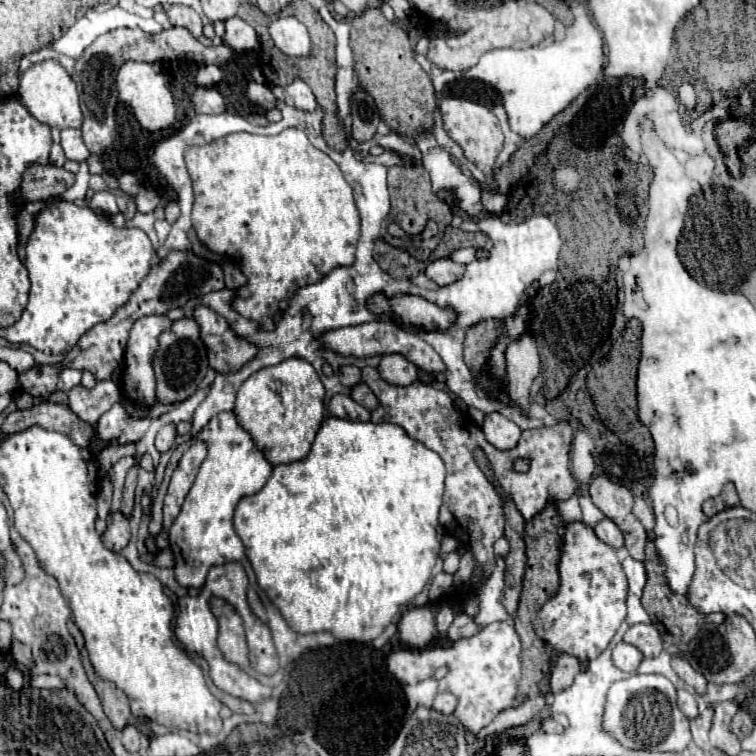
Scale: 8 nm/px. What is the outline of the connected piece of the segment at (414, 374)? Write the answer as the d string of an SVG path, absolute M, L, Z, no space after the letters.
M386 354L378 366L380 376L394 386L410 386L418 380L418 368L400 354Z

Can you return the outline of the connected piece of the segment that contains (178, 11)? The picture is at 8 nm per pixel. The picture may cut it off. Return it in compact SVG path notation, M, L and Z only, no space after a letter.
M172 6L168 12L166 12L172 22L172 26L182 26L182 28L188 28L196 38L202 36L202 20L200 16L188 8L188 6Z

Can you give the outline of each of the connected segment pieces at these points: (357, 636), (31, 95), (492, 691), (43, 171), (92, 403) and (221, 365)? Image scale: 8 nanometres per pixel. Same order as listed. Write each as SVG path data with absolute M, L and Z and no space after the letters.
M328 416L312 444L310 454L304 460L280 464L274 466L272 476L268 478L266 486L252 494L244 496L234 512L234 528L244 542L246 556L256 572L258 586L268 594L268 598L274 602L274 606L280 610L280 614L286 618L290 628L298 634L310 634L310 632L332 632L338 640L354 640L354 642L370 642L378 638L386 626L394 620L394 616L406 608L406 604L422 592L422 588L428 584L432 568L438 558L440 542L436 538L436 526L438 526L438 510L442 504L442 490L444 490L444 462L442 458L422 446L420 442L408 438L408 434L396 426L396 424L372 424L372 422L352 422L342 420L336 416Z
M44 60L40 64L32 64L20 76L18 98L28 108L28 112L42 124L54 128L80 128L82 112L80 112L80 98L76 90L76 82L66 72L66 68L58 60Z
M496 622L482 632L458 640L450 648L432 650L398 650L388 656L388 670L402 682L414 684L430 678L436 668L448 666L448 674L440 680L440 692L448 690L458 696L458 708L454 716L472 732L478 734L488 726L502 710L518 706L526 696L518 694L520 682L520 638L512 622Z
M54 164L30 166L22 176L20 194L30 202L48 200L48 198L60 196L72 184L74 184L74 174L62 168L56 168Z
M104 380L104 382L98 382L92 390L84 386L76 386L68 392L68 398L70 398L72 412L80 420L96 426L98 418L106 410L110 410L116 402L120 402L120 390L112 380Z
M198 306L194 318L198 326L202 326L202 340L208 348L208 362L216 372L238 372L244 364L258 356L260 348L254 342L238 336L226 318L218 316L208 306Z

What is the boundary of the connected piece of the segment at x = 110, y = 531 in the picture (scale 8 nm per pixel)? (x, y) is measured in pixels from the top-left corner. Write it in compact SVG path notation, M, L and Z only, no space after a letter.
M122 512L110 514L110 516L106 518L106 524L108 524L108 528L106 528L104 536L102 536L104 546L106 546L108 550L112 550L112 552L118 554L118 552L122 552L122 550L128 546L128 542L130 542L130 524L128 524L128 520L124 518Z

